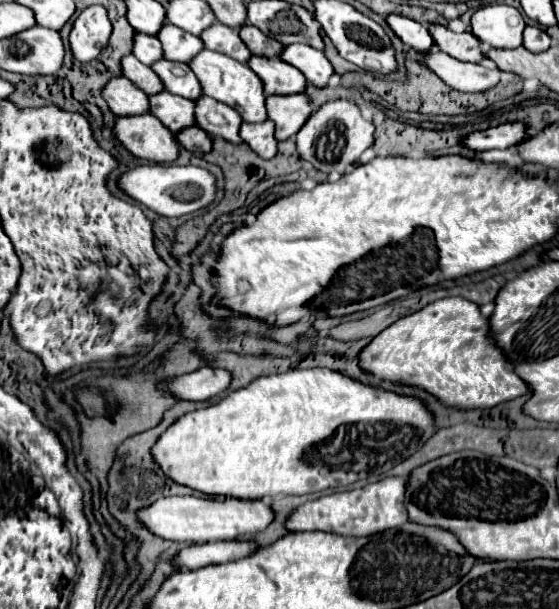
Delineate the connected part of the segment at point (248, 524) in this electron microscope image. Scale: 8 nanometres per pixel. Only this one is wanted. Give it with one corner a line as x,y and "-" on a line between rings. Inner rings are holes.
163,497
151,507
141,511
141,521
151,529
151,533
171,539
171,541
191,541
191,543
211,543
229,541
241,535
255,535
265,531
275,519
275,511
261,499
201,499
201,497

